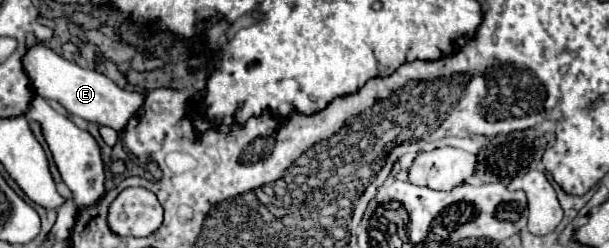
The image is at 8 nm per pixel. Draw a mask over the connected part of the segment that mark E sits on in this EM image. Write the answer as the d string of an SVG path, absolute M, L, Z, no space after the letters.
M36 43L26 49L26 55L22 57L22 65L26 75L30 77L30 83L36 91L36 95L44 99L54 99L58 101L66 111L98 125L108 125L116 131L122 131L128 119L142 107L144 95L120 89L114 81L110 81L106 75L94 71L94 69L84 69L76 63L70 63L62 59L58 53L48 49L42 43Z

